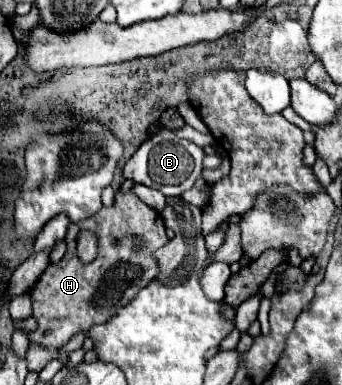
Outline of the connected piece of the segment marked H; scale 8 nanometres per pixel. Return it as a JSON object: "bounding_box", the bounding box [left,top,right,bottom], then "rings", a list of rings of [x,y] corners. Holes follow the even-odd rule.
{"bounding_box":[30,190,168,348],"rings":[[[118,190],[116,192],[116,202],[114,202],[112,208],[102,208],[92,218],[88,218],[80,224],[72,224],[68,228],[68,232],[70,234],[66,234],[66,254],[64,254],[64,258],[56,266],[48,266],[44,270],[44,274],[40,276],[40,280],[30,290],[32,308],[34,308],[32,316],[38,320],[38,330],[30,334],[30,340],[36,342],[36,344],[42,344],[46,348],[58,348],[58,346],[66,344],[74,334],[78,334],[78,332],[88,334],[94,324],[104,324],[110,318],[114,318],[114,314],[120,308],[124,308],[132,298],[136,298],[136,294],[152,278],[156,278],[160,274],[160,266],[158,266],[158,260],[154,258],[154,252],[168,242],[164,220],[160,216],[160,212],[146,206],[132,190],[128,190],[128,192]],[[84,228],[98,236],[98,256],[88,264],[84,264],[76,254],[76,238],[78,238],[80,230],[84,230]],[[134,236],[142,238],[144,246],[140,250],[134,250],[134,244],[136,244]]]}

